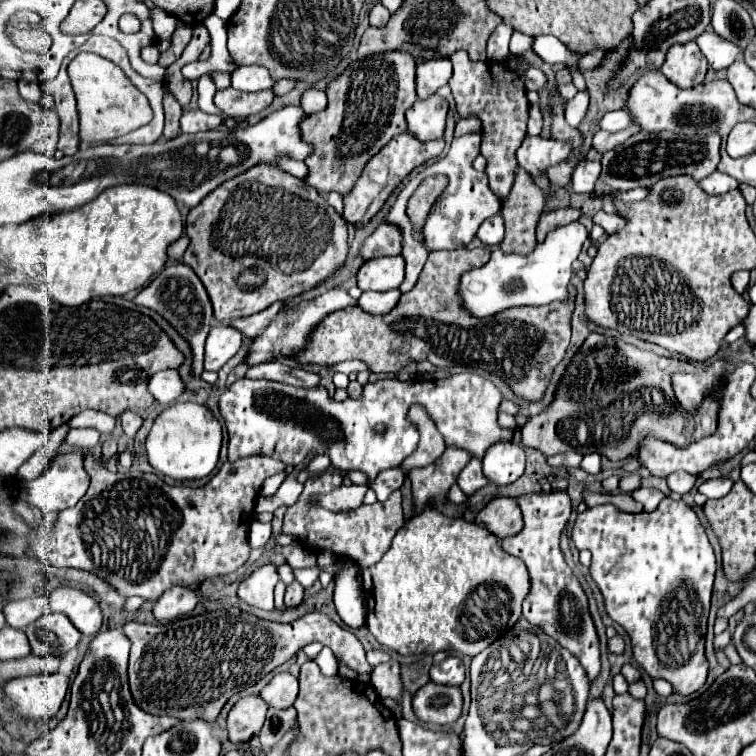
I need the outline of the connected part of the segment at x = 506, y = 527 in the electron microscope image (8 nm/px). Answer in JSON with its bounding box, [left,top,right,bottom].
[475,498,523,538]

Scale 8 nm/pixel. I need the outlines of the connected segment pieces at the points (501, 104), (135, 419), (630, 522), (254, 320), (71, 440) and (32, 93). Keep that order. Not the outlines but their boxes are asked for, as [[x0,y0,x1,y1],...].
[[449,50,529,204],[121,412,143,438],[571,496,715,696],[227,302,285,338],[65,428,101,450],[19,80,43,102]]

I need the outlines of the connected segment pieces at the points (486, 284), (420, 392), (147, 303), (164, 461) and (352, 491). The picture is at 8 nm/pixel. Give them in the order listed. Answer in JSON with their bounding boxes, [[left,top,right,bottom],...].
[[461,224,587,318],[219,374,513,486],[133,262,213,378],[147,404,221,480],[314,486,367,512]]

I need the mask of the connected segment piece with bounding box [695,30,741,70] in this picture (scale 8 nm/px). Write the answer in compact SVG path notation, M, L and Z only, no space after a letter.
M705 30L703 34L699 34L695 38L695 42L697 42L699 50L703 52L703 56L707 58L709 66L715 70L731 66L737 60L737 56L741 54L739 48L735 48L735 44L729 44L727 40L717 36L713 30Z

